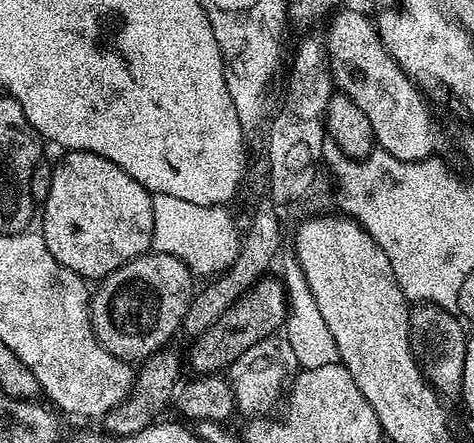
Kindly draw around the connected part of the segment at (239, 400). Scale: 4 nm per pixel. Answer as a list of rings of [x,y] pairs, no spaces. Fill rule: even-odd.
[[[280,335],[264,337],[247,346],[245,353],[237,352],[226,370],[226,380],[236,396],[237,410],[242,414],[263,416],[271,414],[276,404],[281,404],[286,386],[300,369],[298,359],[294,359],[294,347]]]

